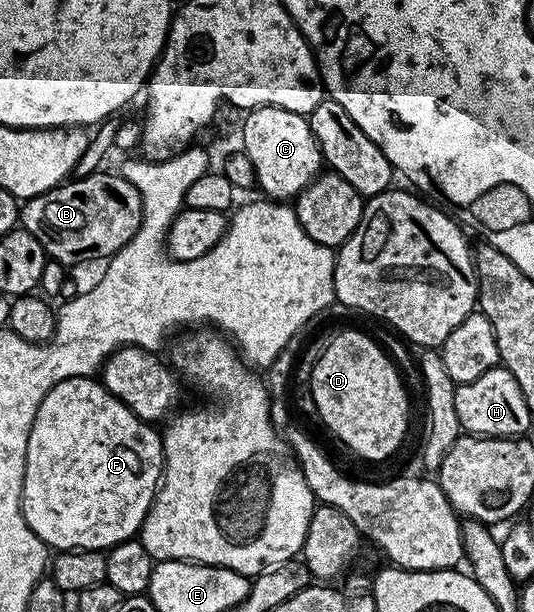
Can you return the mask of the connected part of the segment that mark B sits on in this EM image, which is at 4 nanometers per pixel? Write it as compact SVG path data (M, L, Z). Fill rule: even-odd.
M116 171L104 172L76 177L42 195L29 197L21 204L19 224L42 243L51 260L60 261L65 267L79 261L103 262L130 243L132 236L139 231L145 220L141 190Z

